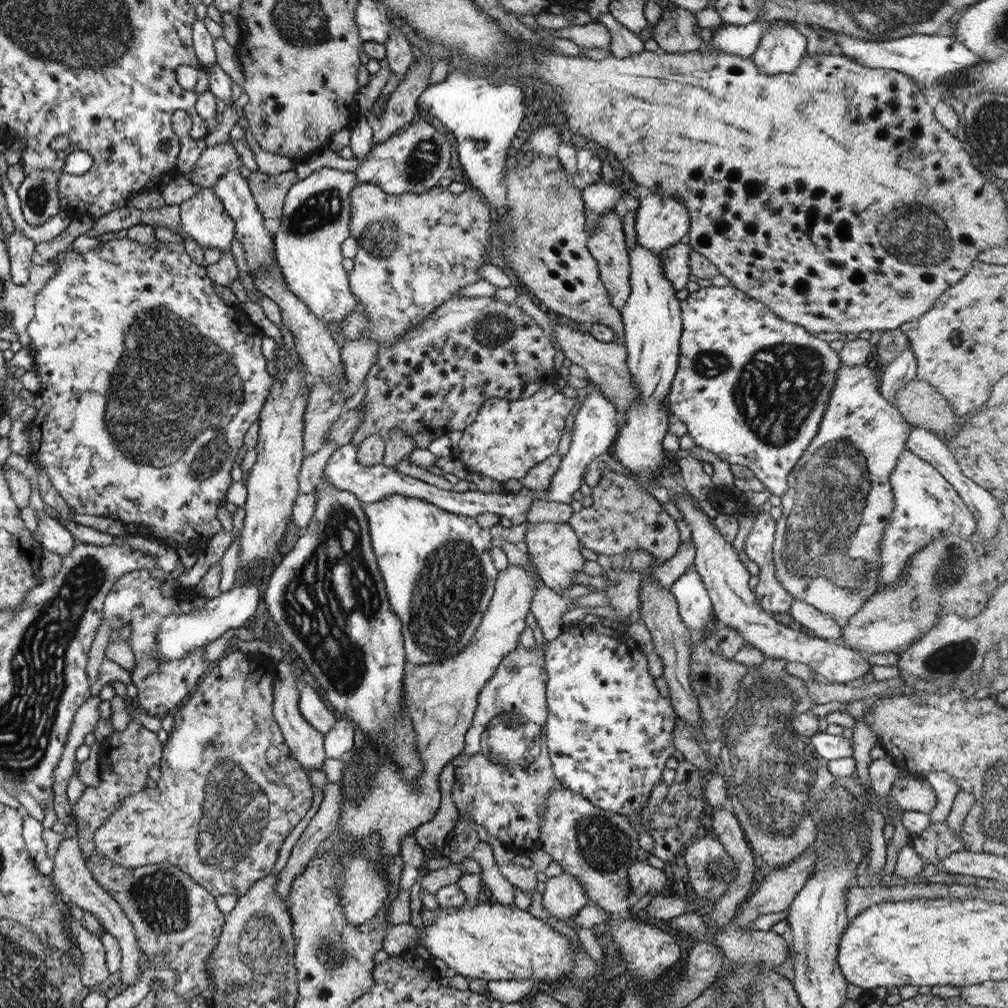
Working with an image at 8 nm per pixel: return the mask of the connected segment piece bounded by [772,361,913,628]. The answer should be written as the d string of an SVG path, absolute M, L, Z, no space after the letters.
M869 361L852 367L840 364L817 432L811 439L809 446L803 451L801 458L797 460L795 466L791 469L790 474L787 475L788 489L785 490L783 497L781 497L781 516L775 521L774 526L772 563L777 582L789 593L792 600L801 600L801 602L810 604L813 608L821 611L823 615L833 619L840 628L846 624L861 606L864 606L864 602L876 591L878 583L876 576L878 576L878 568L880 568L880 540L882 540L882 534L886 524L890 521L894 505L889 475L896 465L897 457L904 449L909 429L913 427L900 415L900 412L894 405L888 404L885 397L880 395L877 377L874 371L875 366Z

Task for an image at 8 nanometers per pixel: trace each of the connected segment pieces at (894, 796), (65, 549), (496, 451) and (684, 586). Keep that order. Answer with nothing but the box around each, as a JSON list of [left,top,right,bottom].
[[888,773,937,815],[32,510,75,557],[451,384,574,486],[669,565,717,636]]

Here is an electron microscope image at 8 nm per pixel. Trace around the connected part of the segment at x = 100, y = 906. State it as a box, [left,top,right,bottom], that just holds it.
[49,836,143,987]

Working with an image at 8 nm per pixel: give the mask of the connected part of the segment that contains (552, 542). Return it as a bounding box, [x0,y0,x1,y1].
[524,523,585,593]

